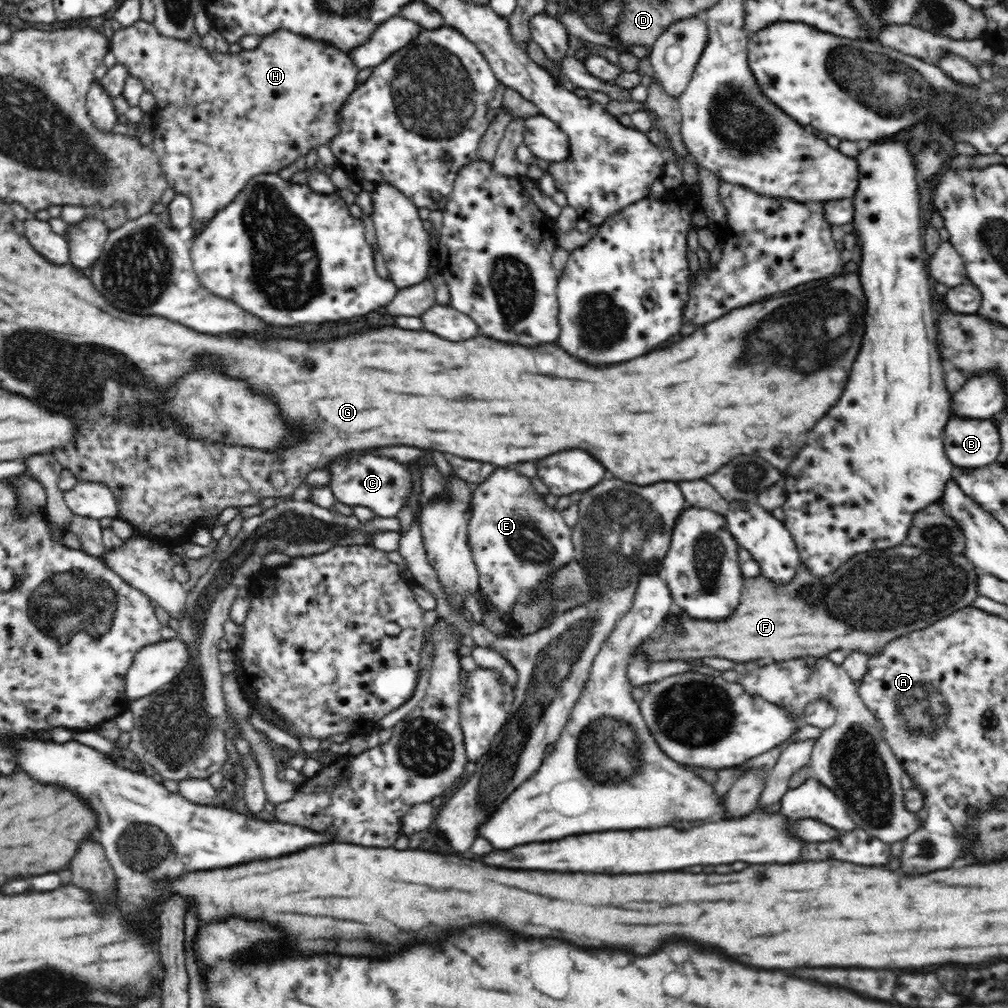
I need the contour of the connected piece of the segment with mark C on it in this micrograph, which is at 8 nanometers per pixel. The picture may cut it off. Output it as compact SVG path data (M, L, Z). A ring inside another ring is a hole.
M362 453L362 456L352 456L348 460L332 464L329 478L329 487L342 504L366 506L384 518L398 516L398 512L408 504L414 486L414 474L408 464L394 458L376 456L374 453Z

